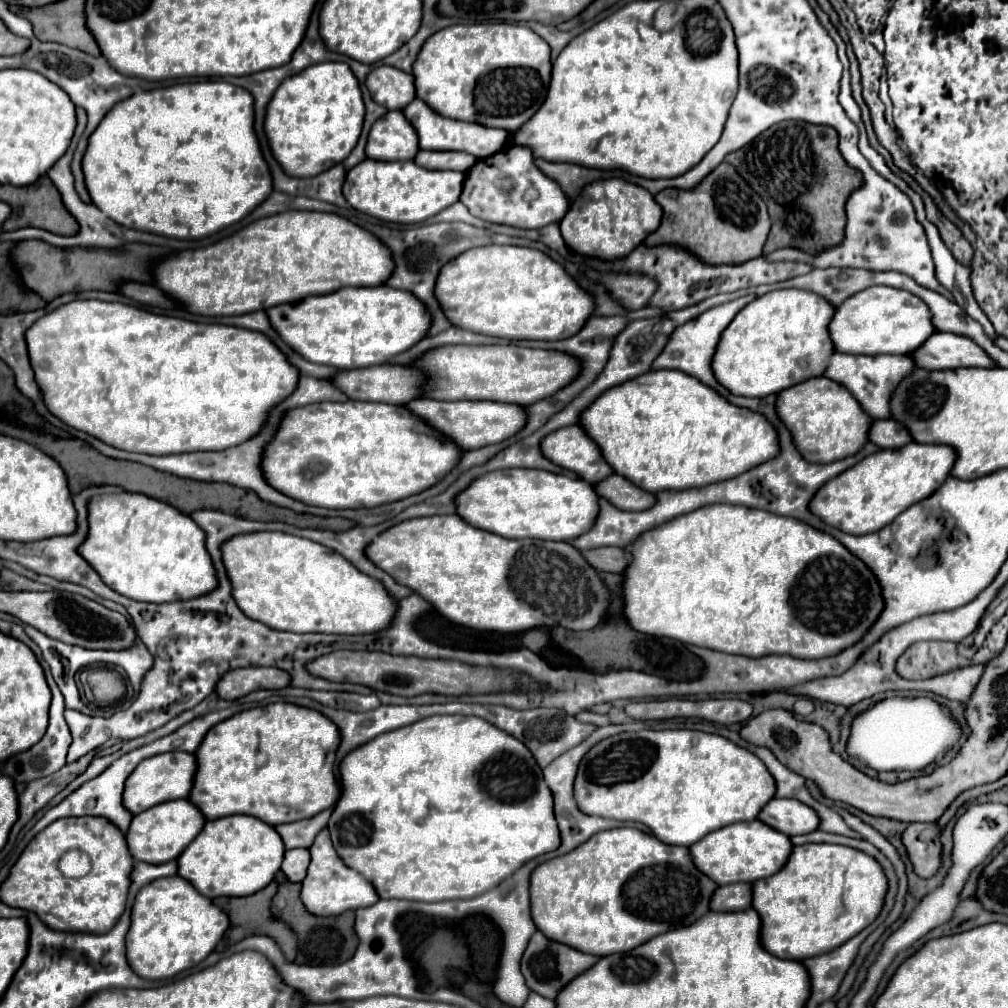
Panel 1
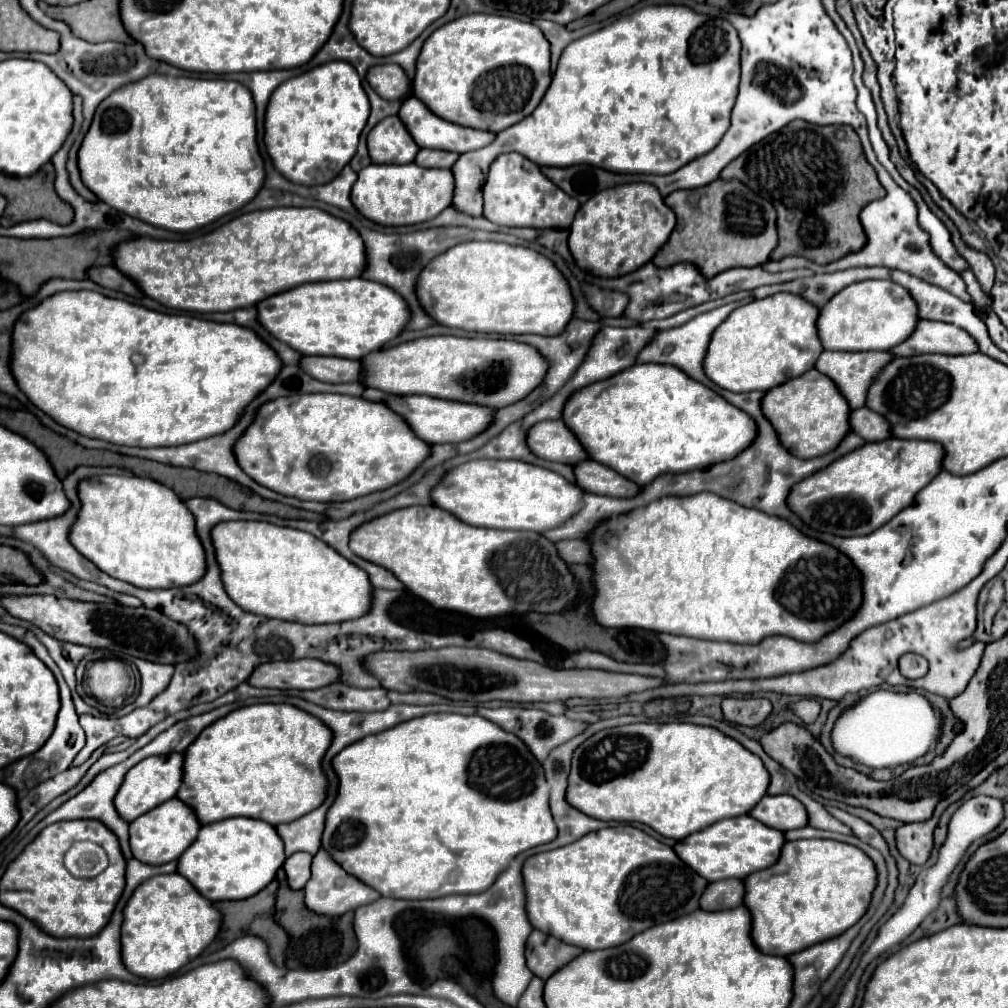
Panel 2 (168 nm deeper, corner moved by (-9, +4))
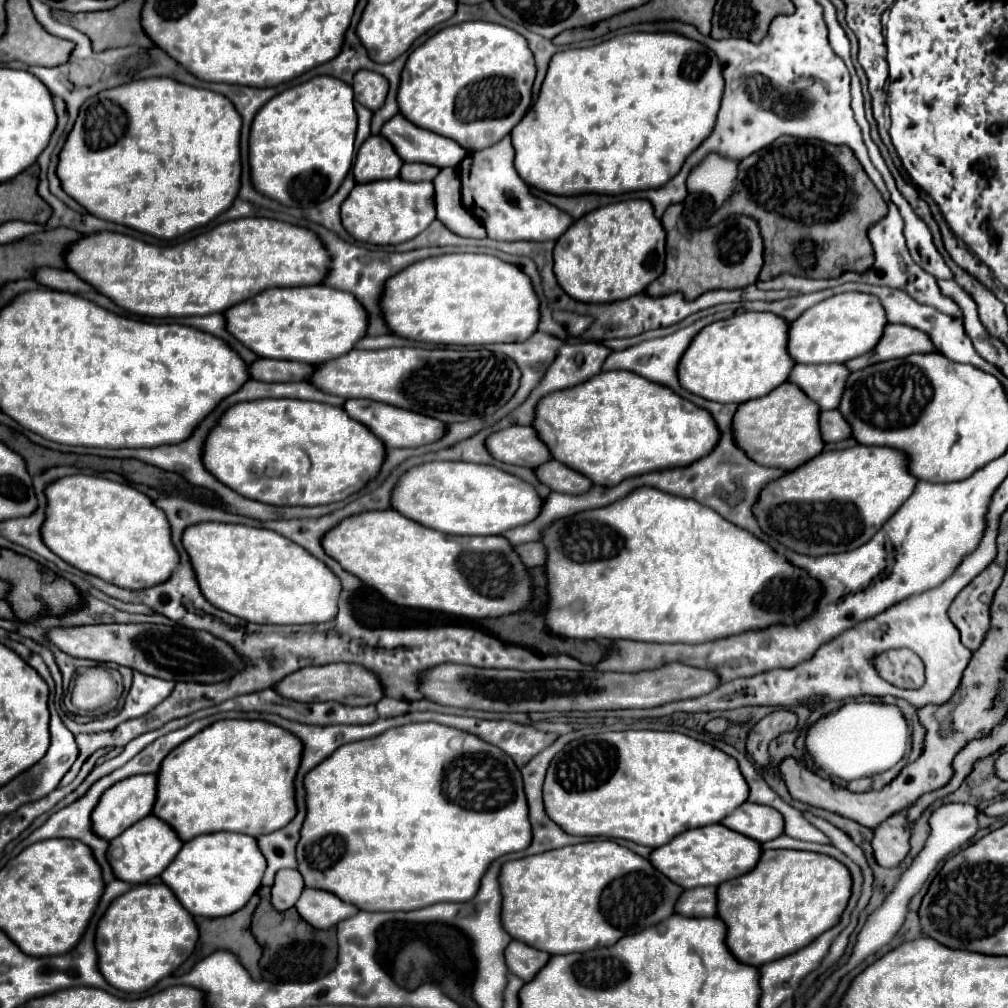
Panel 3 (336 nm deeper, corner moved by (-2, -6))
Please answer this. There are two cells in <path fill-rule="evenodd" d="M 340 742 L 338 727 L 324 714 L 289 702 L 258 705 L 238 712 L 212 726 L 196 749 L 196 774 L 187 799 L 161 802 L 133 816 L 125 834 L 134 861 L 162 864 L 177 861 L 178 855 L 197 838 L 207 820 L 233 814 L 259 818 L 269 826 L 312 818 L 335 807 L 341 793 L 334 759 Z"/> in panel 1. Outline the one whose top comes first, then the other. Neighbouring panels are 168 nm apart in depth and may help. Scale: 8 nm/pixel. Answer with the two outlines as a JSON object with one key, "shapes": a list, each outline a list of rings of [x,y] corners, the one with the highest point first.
{"shapes":[[[[289,702],[258,705],[238,712],[212,726],[196,749],[196,774],[188,800],[197,805],[204,819],[215,820],[233,814],[259,818],[269,826],[312,818],[335,807],[341,793],[334,759],[340,742],[338,727],[324,714]]],[[[188,799],[161,802],[133,816],[128,832],[125,834],[130,855],[134,861],[147,862],[148,864],[162,864],[168,861],[177,861],[178,855],[197,838],[202,831],[206,819]]]]}

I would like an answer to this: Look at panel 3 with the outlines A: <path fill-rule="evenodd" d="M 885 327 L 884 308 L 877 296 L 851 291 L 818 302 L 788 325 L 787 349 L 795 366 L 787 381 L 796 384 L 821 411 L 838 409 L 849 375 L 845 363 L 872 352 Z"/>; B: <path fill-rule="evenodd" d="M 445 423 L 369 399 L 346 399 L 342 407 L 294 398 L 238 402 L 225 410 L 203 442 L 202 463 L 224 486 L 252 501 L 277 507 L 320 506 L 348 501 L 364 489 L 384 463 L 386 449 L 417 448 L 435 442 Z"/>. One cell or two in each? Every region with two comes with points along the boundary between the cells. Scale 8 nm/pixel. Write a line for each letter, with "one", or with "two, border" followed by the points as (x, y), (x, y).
A: two, border (795, 364), (826, 362), (844, 364)
B: two, border (340, 407), (353, 419), (362, 423), (386, 448)

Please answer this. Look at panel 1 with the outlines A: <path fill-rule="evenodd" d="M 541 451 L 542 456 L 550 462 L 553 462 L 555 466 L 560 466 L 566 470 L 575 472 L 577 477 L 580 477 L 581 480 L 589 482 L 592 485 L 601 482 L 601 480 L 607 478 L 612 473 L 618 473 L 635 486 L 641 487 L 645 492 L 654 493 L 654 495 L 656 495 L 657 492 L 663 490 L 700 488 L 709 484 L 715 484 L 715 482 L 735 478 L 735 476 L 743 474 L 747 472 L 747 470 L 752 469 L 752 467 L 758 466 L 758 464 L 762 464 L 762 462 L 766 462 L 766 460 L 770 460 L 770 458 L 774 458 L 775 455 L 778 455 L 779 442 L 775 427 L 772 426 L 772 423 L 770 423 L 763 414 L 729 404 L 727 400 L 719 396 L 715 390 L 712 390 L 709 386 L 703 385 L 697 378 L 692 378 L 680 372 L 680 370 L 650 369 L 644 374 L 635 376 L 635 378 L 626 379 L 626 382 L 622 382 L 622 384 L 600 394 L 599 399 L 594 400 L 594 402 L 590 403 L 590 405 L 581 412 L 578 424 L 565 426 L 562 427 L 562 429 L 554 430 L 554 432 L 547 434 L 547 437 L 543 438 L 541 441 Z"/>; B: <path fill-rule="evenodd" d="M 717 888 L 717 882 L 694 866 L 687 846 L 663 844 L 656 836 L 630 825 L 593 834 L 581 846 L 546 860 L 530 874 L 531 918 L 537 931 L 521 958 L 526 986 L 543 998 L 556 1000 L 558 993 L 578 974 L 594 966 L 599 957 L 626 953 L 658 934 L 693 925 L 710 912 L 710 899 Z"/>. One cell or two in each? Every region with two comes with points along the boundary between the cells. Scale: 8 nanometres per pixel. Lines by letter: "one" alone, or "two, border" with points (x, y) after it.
A: two, border (578, 424), (597, 447), (613, 472)
B: two, border (537, 931), (540, 930), (552, 940), (563, 942), (568, 946), (598, 957)

